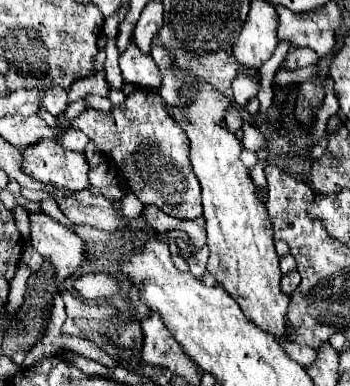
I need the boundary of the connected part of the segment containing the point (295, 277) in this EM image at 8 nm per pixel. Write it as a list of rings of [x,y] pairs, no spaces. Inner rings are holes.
[[[291,272],[291,274],[285,274],[283,278],[281,278],[281,290],[285,292],[285,294],[291,294],[297,286],[299,286],[299,272]]]

